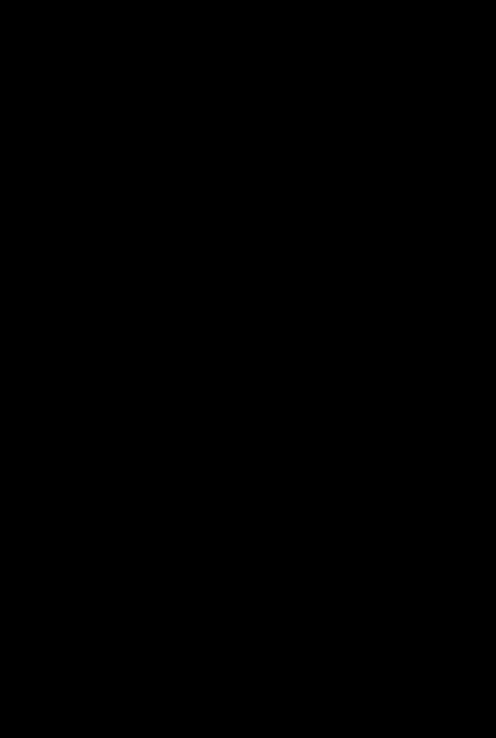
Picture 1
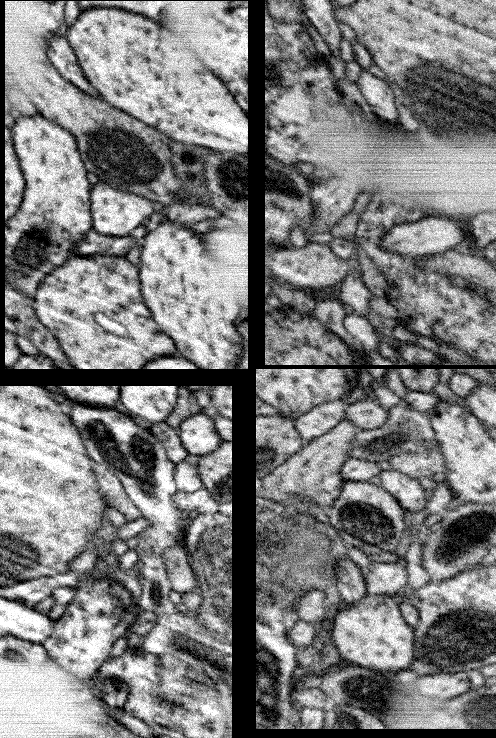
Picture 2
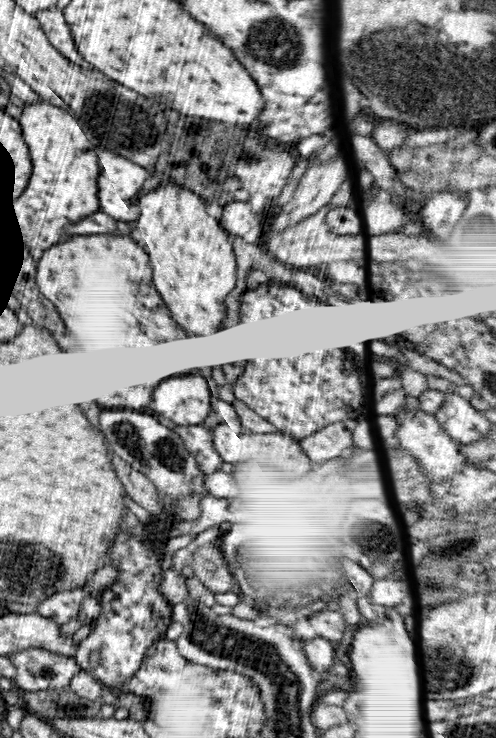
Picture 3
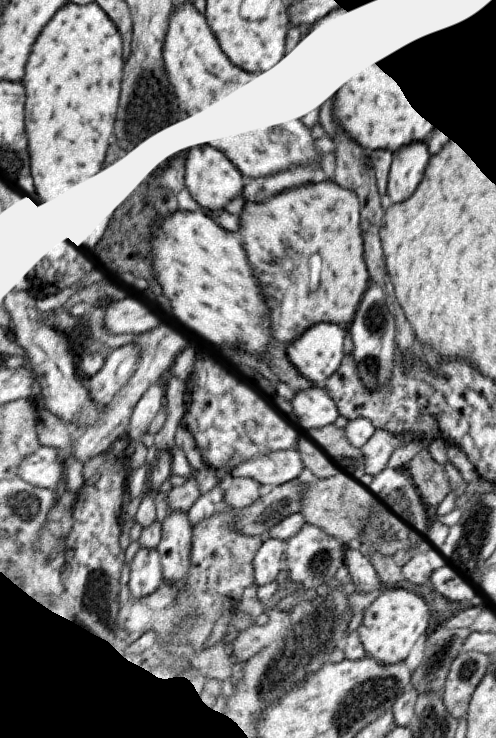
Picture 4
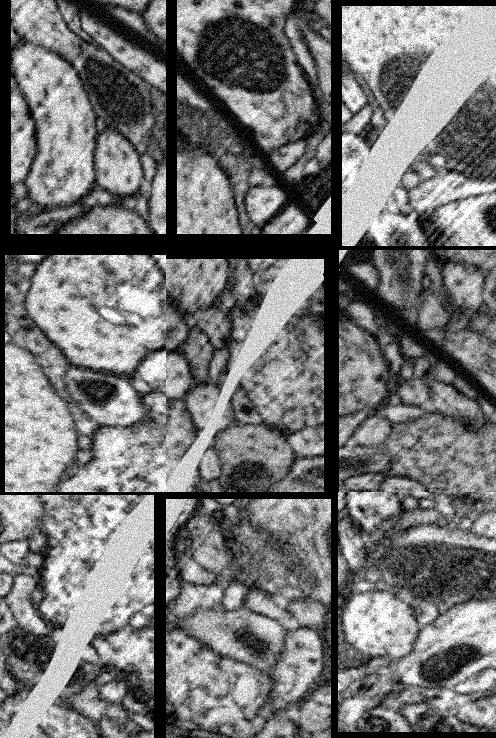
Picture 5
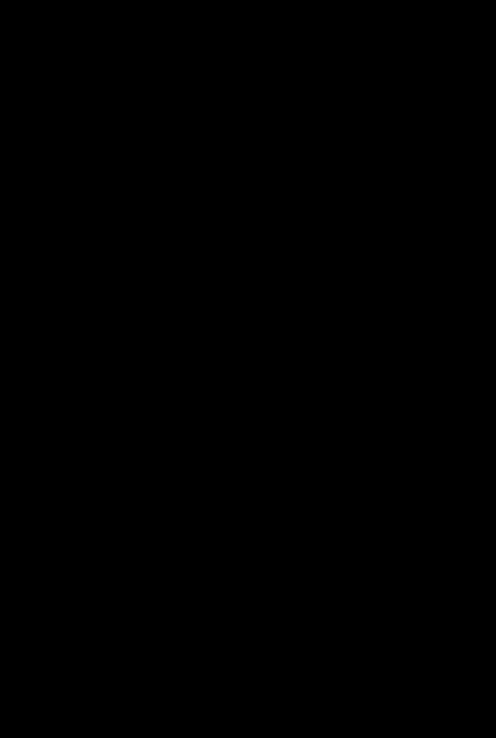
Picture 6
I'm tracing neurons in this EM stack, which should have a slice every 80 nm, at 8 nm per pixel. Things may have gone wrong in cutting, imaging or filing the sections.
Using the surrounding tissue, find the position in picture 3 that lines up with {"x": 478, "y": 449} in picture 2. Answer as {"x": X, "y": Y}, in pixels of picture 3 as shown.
{"x": 454, "y": 470}

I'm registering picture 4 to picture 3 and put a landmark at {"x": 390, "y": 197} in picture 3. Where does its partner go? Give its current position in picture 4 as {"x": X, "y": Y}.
{"x": 53, "y": 419}

